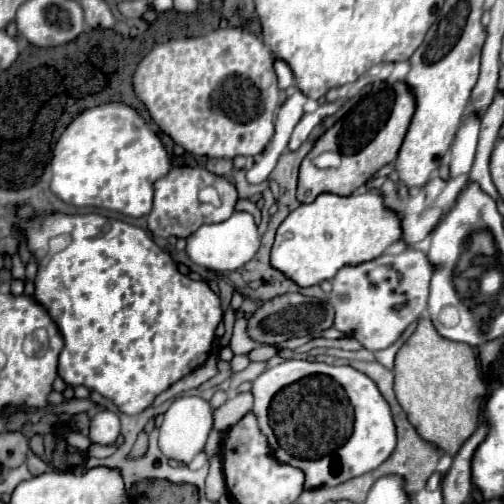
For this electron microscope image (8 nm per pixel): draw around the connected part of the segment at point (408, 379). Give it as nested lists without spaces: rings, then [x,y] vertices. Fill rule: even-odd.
[[[429,319],[419,321],[415,333],[395,357],[395,393],[411,425],[423,441],[457,455],[461,445],[477,429],[481,407],[487,399],[487,387],[479,377],[477,357],[465,343],[443,339]]]

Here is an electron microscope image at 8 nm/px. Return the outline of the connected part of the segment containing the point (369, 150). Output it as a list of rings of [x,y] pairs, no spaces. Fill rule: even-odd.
[[[377,83],[371,87],[371,91],[343,117],[339,119],[329,131],[325,131],[311,153],[303,159],[299,169],[299,187],[297,187],[297,199],[301,203],[315,201],[321,193],[335,193],[335,195],[351,195],[357,187],[365,185],[371,177],[377,175],[381,167],[391,163],[399,147],[403,143],[403,137],[407,133],[407,127],[411,123],[411,117],[415,113],[415,93],[407,83]],[[323,151],[337,151],[343,159],[339,169],[315,169],[311,165],[311,159]]]

